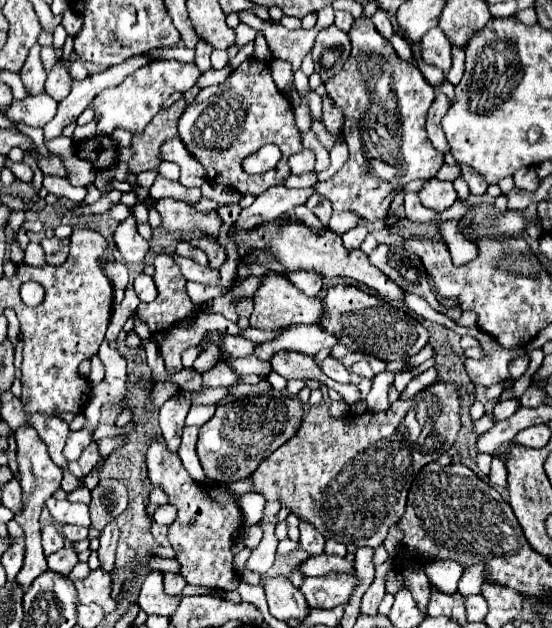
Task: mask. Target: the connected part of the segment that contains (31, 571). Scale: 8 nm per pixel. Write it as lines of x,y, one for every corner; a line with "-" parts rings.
20,428
16,430
16,444
18,444
18,470
20,470
20,486
22,486
22,496
24,496
24,510
20,514
16,514
16,522
24,528
26,532
26,556
24,556
24,566
16,576
16,582
28,590
28,586
32,584
32,580
40,574
44,574
46,568
46,556
42,552
42,544
40,544
40,510
42,504
60,488
60,480
62,480
62,470
50,460
46,448
42,448
42,442
36,438
36,432
30,428

